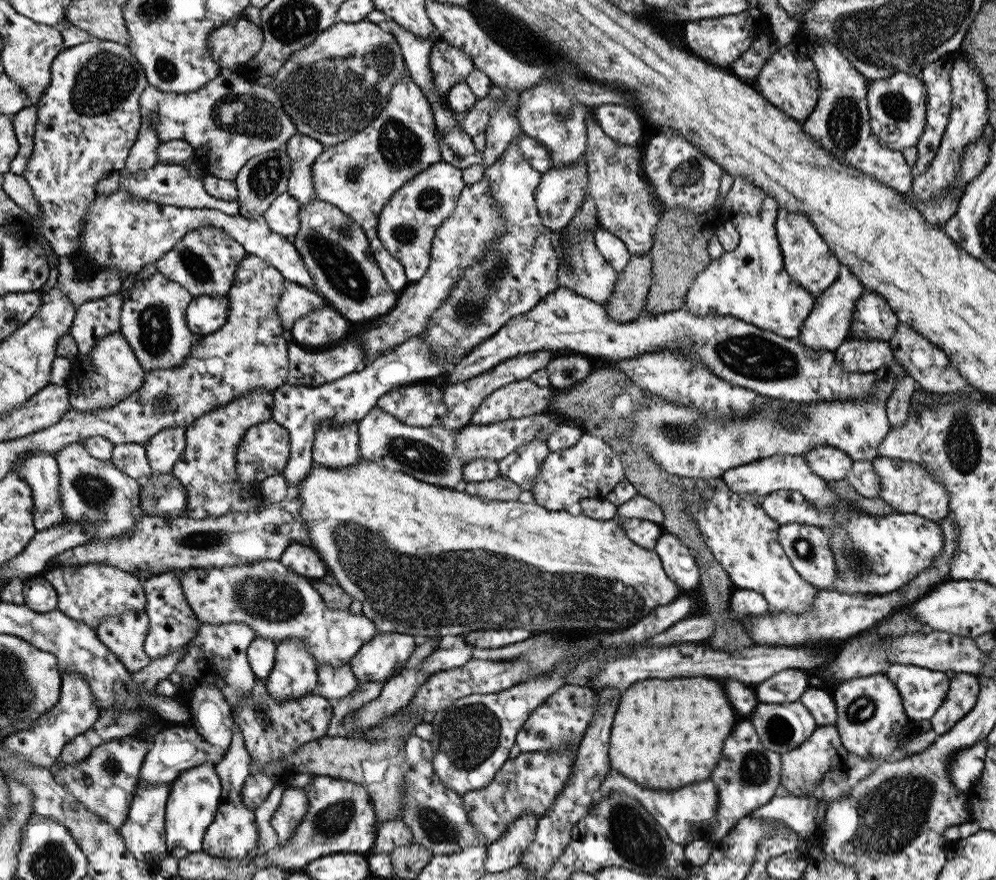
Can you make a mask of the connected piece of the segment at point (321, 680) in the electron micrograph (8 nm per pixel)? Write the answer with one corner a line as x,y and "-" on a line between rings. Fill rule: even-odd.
321,664
317,671
318,684
314,691
324,698
332,699
333,702
352,694
359,683
349,664

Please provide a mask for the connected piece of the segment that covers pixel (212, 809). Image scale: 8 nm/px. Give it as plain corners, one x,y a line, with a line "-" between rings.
202,764
185,770
178,779
172,782
172,792
170,792
170,798
165,808
168,812
165,817
168,857
180,860
188,854
204,850
206,829
213,824
222,799
221,780
214,765

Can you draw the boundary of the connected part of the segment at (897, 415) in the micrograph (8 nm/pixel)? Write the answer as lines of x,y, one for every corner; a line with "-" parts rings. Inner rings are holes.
908,375
896,382
893,393
889,396
886,405
891,428
902,426
907,421
911,408
911,394
920,388
920,385

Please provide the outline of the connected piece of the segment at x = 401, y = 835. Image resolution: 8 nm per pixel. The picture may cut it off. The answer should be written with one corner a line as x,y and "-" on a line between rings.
402,819
384,821
378,824
372,852
392,853
396,848
409,846
412,842
413,832

